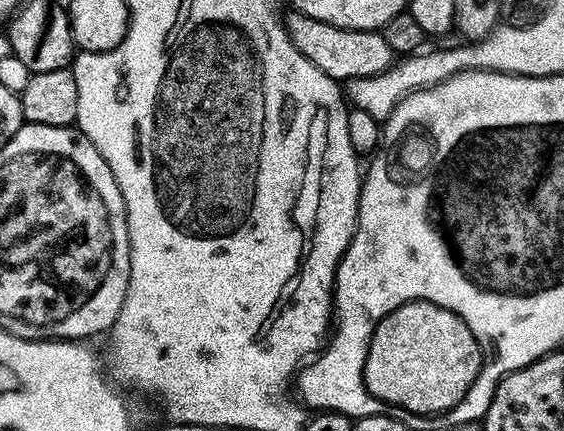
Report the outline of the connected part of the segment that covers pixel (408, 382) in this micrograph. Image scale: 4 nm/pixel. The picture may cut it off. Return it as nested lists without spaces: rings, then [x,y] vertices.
[[[422,301],[403,303],[396,311],[389,313],[380,323],[375,325],[375,332],[371,334],[371,344],[365,361],[365,369],[363,370],[363,383],[369,389],[369,393],[373,393],[373,397],[377,397],[385,405],[400,407],[406,411],[413,412],[414,415],[443,415],[448,413],[447,411],[453,410],[463,398],[468,398],[471,386],[475,383],[475,378],[483,370],[484,358],[482,347],[475,339],[475,335],[469,329],[467,322],[460,315],[436,303],[424,303]]]

